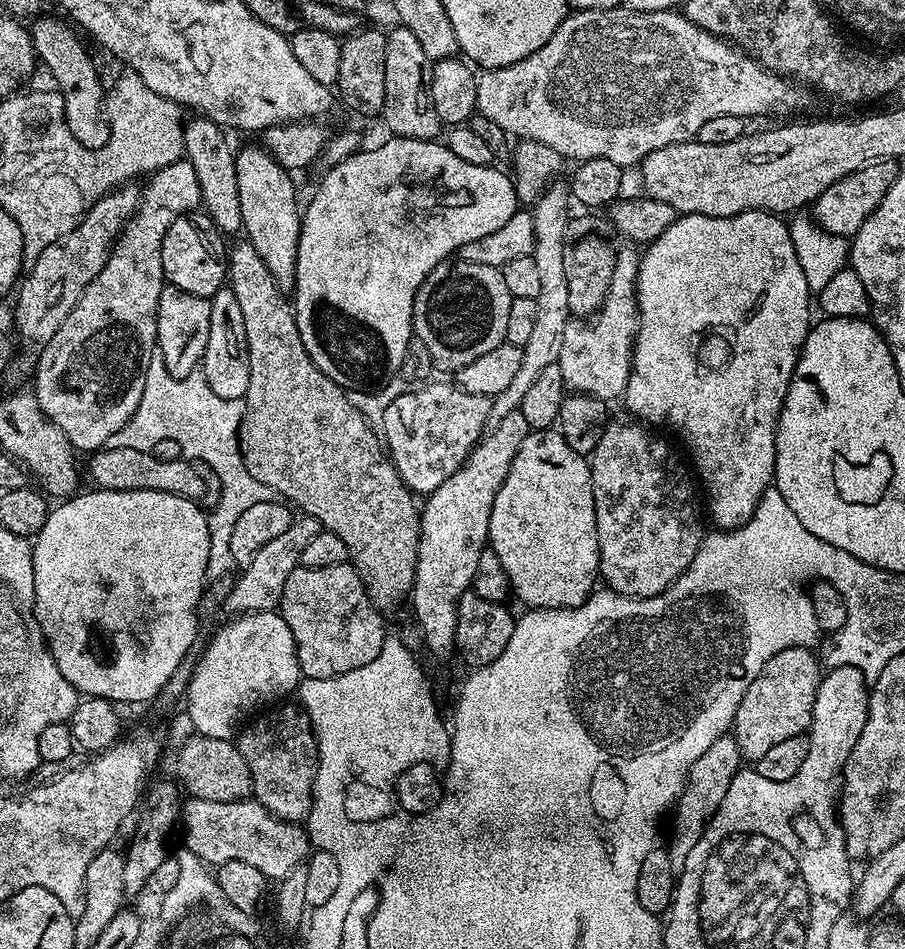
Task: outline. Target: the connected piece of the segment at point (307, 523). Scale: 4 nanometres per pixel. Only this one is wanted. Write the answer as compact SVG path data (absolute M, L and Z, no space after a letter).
M300 514L293 519L289 528L278 534L278 538L270 538L270 542L266 542L266 546L262 546L262 550L258 550L258 554L254 554L252 561L237 575L236 585L226 605L227 611L239 614L271 612L279 609L286 578L290 578L290 574L294 574L294 570L300 567L302 549L314 539L314 534L320 531L322 531L320 524L313 516Z

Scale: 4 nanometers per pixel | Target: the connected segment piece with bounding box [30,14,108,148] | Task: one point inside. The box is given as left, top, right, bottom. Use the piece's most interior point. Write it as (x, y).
(56, 45)

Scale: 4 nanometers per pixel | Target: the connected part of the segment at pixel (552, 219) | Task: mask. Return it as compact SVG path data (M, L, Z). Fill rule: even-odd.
M552 182L531 205L530 211L534 222L534 250L532 258L539 271L539 289L541 293L535 299L538 306L538 318L532 327L531 337L522 348L522 367L518 369L518 375L514 377L510 386L502 390L502 394L491 397L492 405L488 415L489 425L496 425L506 418L506 414L519 412L522 398L526 398L531 384L546 370L546 366L556 363L558 354L562 354L562 338L566 335L566 326L572 316L570 310L570 298L567 297L566 269L562 259L564 239L566 238L566 226L570 219L568 204L570 205L570 188L567 183Z

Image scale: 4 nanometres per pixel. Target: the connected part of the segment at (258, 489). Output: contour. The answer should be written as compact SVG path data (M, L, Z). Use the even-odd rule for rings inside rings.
M153 358L146 370L144 397L138 410L132 415L130 430L122 436L129 448L155 449L163 440L173 440L183 455L193 462L205 464L218 478L220 500L208 516L210 530L210 558L208 559L209 581L233 571L236 559L229 552L228 535L242 510L250 510L254 502L273 499L274 493L262 482L258 482L246 470L240 453L240 420L244 417L244 406L239 400L218 398L199 371L191 372L186 378L174 378L166 370L163 360Z

